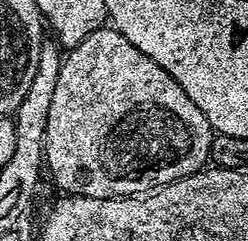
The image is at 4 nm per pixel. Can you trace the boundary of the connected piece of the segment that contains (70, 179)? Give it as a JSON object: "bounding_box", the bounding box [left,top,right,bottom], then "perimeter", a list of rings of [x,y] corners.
{"bounding_box":[44,26,213,200],"perimeter":[[[105,26],[94,30],[78,46],[67,49],[66,55],[60,61],[58,70],[58,83],[54,85],[54,99],[50,101],[50,114],[46,118],[46,134],[44,135],[44,163],[46,172],[52,175],[52,180],[61,189],[61,193],[69,196],[85,196],[86,198],[102,198],[103,200],[113,200],[115,196],[139,196],[147,194],[163,184],[169,184],[175,180],[181,180],[187,176],[193,176],[194,173],[201,171],[209,163],[212,155],[213,130],[206,114],[190,102],[190,94],[154,62],[154,58],[146,58],[138,46],[134,46],[130,41],[118,31],[117,28]]]}

